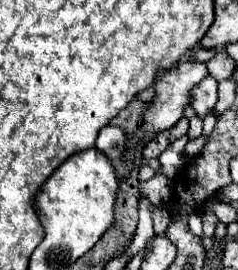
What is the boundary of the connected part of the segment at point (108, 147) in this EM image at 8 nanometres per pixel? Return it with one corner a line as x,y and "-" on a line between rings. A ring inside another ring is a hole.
104,126
100,132
98,132
98,138
96,138
96,148
100,152
104,152
112,164
120,162
122,158
122,152
126,148
126,142
128,142
128,134
116,126

